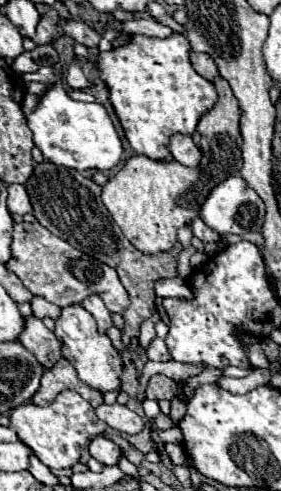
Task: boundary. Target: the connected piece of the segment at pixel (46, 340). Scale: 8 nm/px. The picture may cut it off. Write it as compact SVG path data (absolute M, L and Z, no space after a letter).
M34 316L26 318L26 328L20 334L20 344L30 350L46 370L50 370L62 358L60 340L42 324L42 320Z

